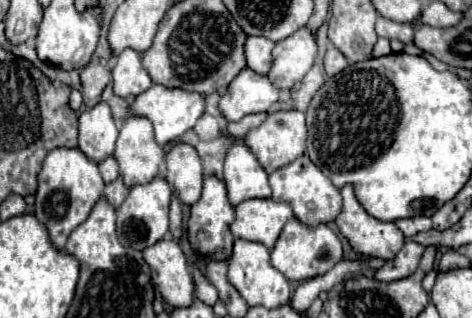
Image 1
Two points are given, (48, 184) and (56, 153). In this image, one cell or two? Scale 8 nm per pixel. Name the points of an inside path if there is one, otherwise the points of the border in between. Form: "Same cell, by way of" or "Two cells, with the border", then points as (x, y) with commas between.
Same cell, by way of (58, 171)

